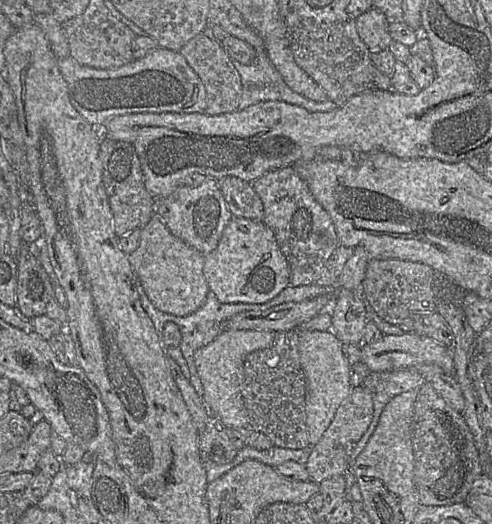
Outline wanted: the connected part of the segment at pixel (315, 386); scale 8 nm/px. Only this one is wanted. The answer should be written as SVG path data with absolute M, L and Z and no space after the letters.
M305 331L299 334L299 353L307 381L306 425L310 446L319 443L332 423L338 408L351 395L351 365L344 355L344 344L330 331Z

